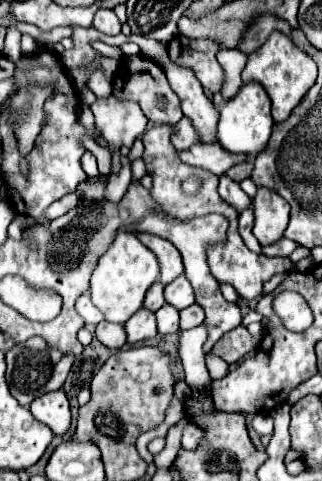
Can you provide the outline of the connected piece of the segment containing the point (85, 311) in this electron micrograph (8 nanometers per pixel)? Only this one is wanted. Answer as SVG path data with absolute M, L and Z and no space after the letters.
M83 294L83 296L79 296L79 298L77 298L77 304L75 304L75 308L77 308L79 316L85 320L85 324L93 324L93 326L97 326L97 324L103 320L101 312L99 312L99 310L93 306L93 302L91 302L89 294Z

